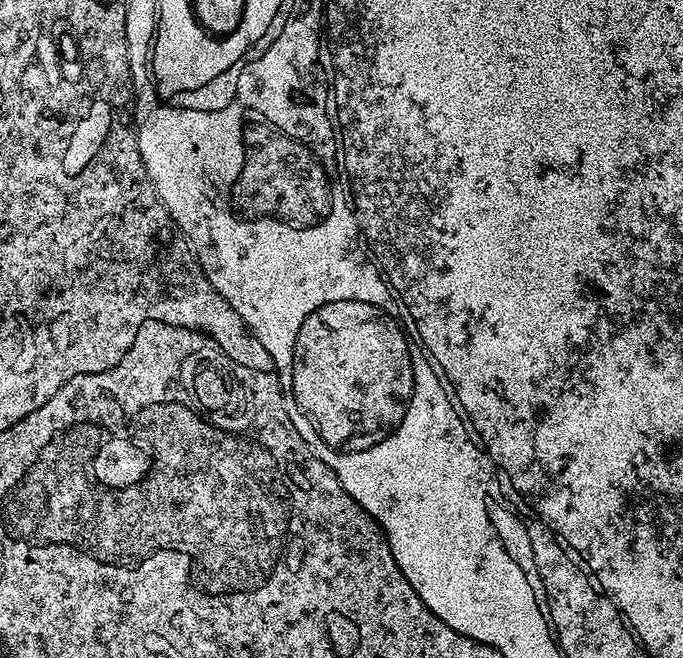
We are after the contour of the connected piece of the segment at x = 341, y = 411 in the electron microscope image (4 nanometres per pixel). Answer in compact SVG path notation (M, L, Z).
M336 296L336 300L324 300L324 304L316 304L316 308L308 308L304 316L300 316L300 324L296 324L296 336L292 336L292 360L288 360L288 384L284 387L286 404L296 404L296 412L308 420L308 428L312 428L312 436L328 448L328 452L336 452L336 456L364 456L364 452L372 452L372 448L380 448L380 444L388 444L400 428L404 428L404 420L408 420L408 412L412 412L412 400L416 400L416 352L412 352L412 332L408 332L408 324L392 312L392 308L384 308L384 304L376 304L376 300L360 300L360 296Z

